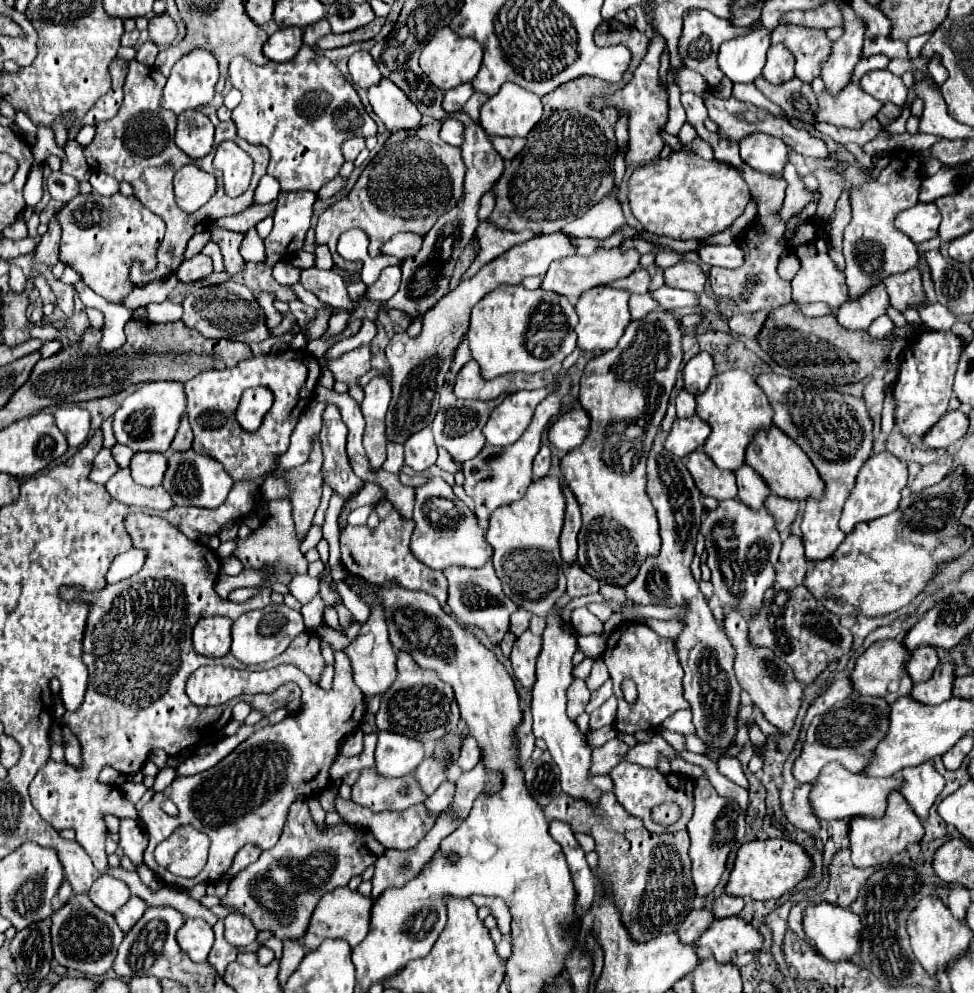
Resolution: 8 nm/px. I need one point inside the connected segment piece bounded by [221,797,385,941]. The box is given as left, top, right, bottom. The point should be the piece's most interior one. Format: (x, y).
(279, 892)

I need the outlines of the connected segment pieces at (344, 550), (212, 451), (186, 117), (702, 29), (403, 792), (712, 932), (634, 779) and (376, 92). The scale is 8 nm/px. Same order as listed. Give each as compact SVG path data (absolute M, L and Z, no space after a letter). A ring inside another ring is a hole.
M393 509L385 519L379 521L377 527L369 529L367 525L361 527L351 527L347 525L341 533L341 555L343 555L343 565L351 575L357 575L365 581L383 585L387 581L397 583L399 587L405 589L415 589L415 591L427 591L433 597L437 597L439 605L447 603L447 579L443 571L433 571L427 565L423 565L409 549L409 537L413 533L415 521L401 517L397 509ZM429 577L437 581L437 587L429 585Z
M285 349L281 353L267 353L261 357L253 357L241 361L231 369L213 369L199 373L199 377L193 377L191 381L185 383L187 417L195 435L193 451L201 455L209 455L215 461L219 461L235 481L255 479L261 477L263 473L269 473L271 469L277 467L273 457L287 451L291 433L303 413L297 409L301 405L303 385L305 385L303 409L309 405L315 393L315 383L311 383L309 377L321 377L321 367L309 351L299 351L299 349ZM255 385L263 385L271 389L275 401L269 413L265 415L261 427L255 433L247 433L237 423L235 409L239 405L243 391Z
M197 109L185 111L177 117L175 143L189 157L205 157L213 147L213 123Z
M705 9L687 11L683 15L683 33L681 33L681 39L679 39L679 51L681 51L681 57L685 61L685 67L701 73L709 87L717 87L719 81L723 79L723 73L717 67L717 49L719 49L719 45L723 41L727 41L727 39L735 39L735 37L747 35L749 29L751 27L731 25L729 21L723 21L723 19L715 17L711 11L705 11Z
M373 767L359 775L351 795L355 803L375 811L385 811L385 809L403 811L427 799L415 775L391 779L391 777L379 775L377 769Z
M741 917L715 919L715 925L697 939L697 947L709 947L719 963L749 965L763 947L763 935Z
M617 765L611 773L611 779L615 783L615 797L617 801L635 817L639 817L643 821L643 825L647 825L647 829L651 833L677 833L681 829L687 829L687 823L693 815L693 791L695 791L695 781L693 779L687 779L687 777L679 777L675 773L661 773L657 769L645 769L641 765ZM653 799L673 799L681 809L683 809L683 817L679 819L679 823L675 825L669 825L669 827L661 827L661 825L655 825L651 821L651 807L653 807Z
M381 79L379 85L367 91L369 91L369 103L375 115L385 123L389 131L419 127L421 113L393 81Z

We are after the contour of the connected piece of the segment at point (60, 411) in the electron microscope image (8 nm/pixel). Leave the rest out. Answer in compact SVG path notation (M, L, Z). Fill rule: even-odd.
M73 405L73 407L57 407L55 413L55 423L61 429L61 433L67 437L69 447L79 447L87 439L89 433L89 423L91 417L85 409Z

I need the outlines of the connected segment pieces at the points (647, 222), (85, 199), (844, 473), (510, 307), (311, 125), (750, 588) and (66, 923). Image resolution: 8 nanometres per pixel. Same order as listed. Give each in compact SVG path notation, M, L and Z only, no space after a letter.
M677 153L677 155L669 155L667 159L653 161L651 165L643 165L635 169L629 181L629 205L637 221L643 225L643 229L655 235L665 235L681 241L689 241L689 239L705 241L711 235L731 229L735 219L743 215L747 207L747 199L751 199L751 193L737 167L721 161L705 161L691 153Z
M95 191L87 195L77 195L57 211L57 219L63 229L61 239L61 263L73 267L85 285L107 301L119 303L133 285L127 281L133 261L143 265L143 271L155 271L157 249L163 241L165 225L155 213L147 211L143 203L135 197L125 197L115 193L111 197L101 197Z
M777 373L759 375L755 383L763 389L763 393L769 399L769 405L775 411L773 423L807 453L807 457L813 461L827 485L827 497L823 497L823 501L807 501L801 521L805 559L809 563L825 561L837 551L837 547L845 539L837 525L841 509L855 485L859 469L871 457L873 423L867 415L865 401L835 391L819 391L799 383L797 379L783 377Z
M501 285L483 297L471 311L469 347L487 379L505 373L537 373L561 365L577 345L575 307L559 293L525 289L523 285Z
M303 45L287 63L269 61L263 67L247 61L245 57L235 57L229 65L229 79L231 85L243 93L241 103L233 109L237 135L249 143L265 145L271 151L267 173L281 183L283 191L319 191L321 185L333 179L345 163L341 143L353 135L371 137L377 133L377 125L365 111L353 85L327 57L317 55L309 45Z
M739 499L721 501L715 511L709 511L707 519L701 525L701 531L705 535L705 549L709 553L707 565L711 569L711 583L715 587L715 595L719 597L725 609L737 609L739 613L745 615L747 621L751 621L761 611L763 595L775 583L775 577L777 577L775 565L779 559L781 539L771 521L771 515L765 509L761 509L759 513L751 513L751 509L747 509Z
M87 895L73 897L65 907L51 915L51 943L55 961L67 969L75 969L87 977L105 975L115 961L115 953L123 941L123 931L115 923L115 917L107 917L97 909Z

